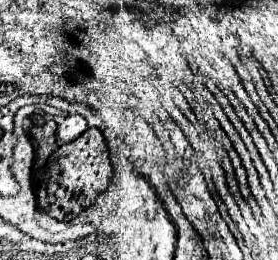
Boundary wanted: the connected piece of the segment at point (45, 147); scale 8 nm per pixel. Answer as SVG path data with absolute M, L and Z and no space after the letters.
M46 120L42 126L30 126L30 136L32 136L32 140L36 142L36 152L34 152L34 164L32 164L32 188L34 188L34 194L36 194L36 202L38 202L38 210L42 212L42 214L48 214L48 216L52 216L52 218L56 218L56 220L64 220L64 222L70 222L72 218L76 218L82 210L86 210L88 206L92 206L94 202L96 202L96 198L108 188L108 184L110 184L110 178L112 178L112 164L110 164L110 158L108 158L108 146L106 146L106 142L104 142L104 138L102 138L102 132L98 130L98 128L88 128L82 136L78 136L74 142L68 142L68 144L62 144L62 146L58 146L56 144L56 122L54 120Z

